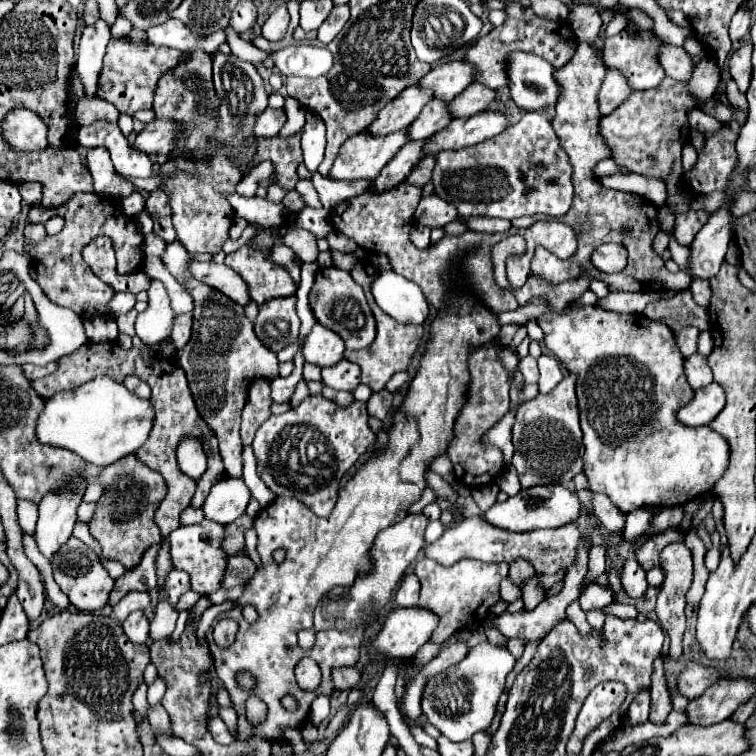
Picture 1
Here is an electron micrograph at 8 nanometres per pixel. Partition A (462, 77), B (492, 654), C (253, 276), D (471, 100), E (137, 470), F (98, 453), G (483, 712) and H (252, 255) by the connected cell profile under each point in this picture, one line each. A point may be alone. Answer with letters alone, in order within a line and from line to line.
A
B G
C H
D
E
F

